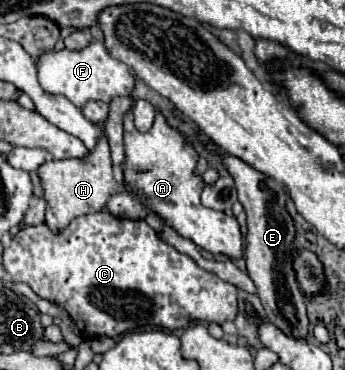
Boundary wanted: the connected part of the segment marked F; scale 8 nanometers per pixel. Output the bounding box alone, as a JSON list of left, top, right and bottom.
[38,39,134,107]

